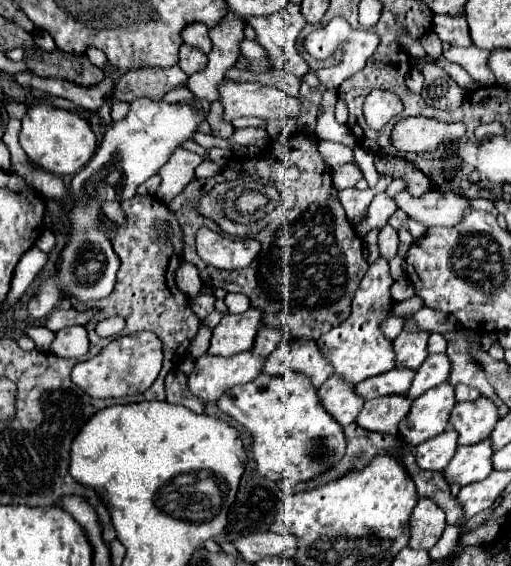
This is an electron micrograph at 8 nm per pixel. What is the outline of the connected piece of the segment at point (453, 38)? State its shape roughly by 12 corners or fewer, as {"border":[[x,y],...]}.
{"border":[[435,16],[431,26],[443,42],[471,46],[463,16]]}

